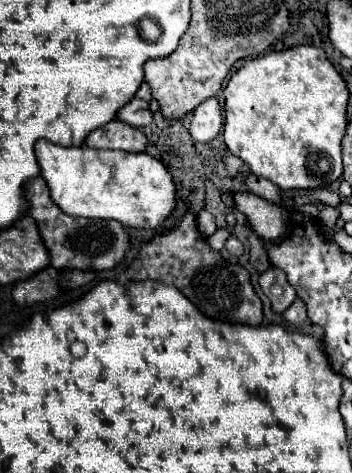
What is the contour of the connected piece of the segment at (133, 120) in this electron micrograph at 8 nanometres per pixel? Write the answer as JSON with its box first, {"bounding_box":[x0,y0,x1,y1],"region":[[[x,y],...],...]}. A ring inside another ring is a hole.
{"bounding_box":[117,98,153,128],"region":[[[133,98],[129,104],[125,104],[119,112],[117,112],[117,120],[133,126],[133,128],[143,128],[147,124],[153,122],[153,114],[149,110],[149,104],[145,100]]]}

